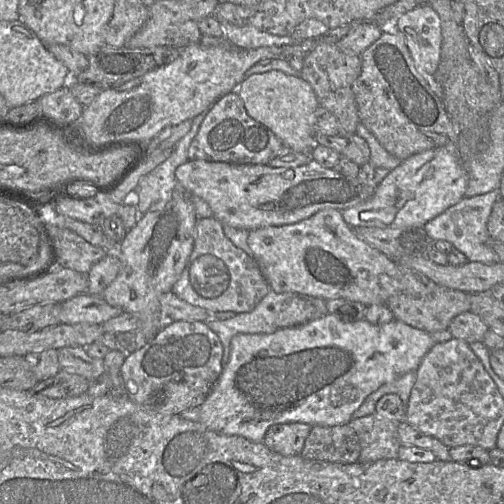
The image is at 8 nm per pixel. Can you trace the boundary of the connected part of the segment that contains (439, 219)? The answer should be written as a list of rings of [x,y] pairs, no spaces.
[[[500,189],[470,198],[464,196],[457,204],[426,223],[423,228],[433,241],[449,242],[462,252],[468,261],[494,264],[497,262],[497,256],[491,248],[494,241],[489,236],[487,222],[495,202],[500,199]]]

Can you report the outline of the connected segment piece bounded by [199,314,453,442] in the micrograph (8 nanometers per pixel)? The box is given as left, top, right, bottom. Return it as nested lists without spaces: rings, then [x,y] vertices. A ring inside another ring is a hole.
[[[332,314],[303,325],[279,328],[269,334],[239,333],[231,339],[228,363],[223,367],[205,401],[199,406],[199,422],[215,432],[241,436],[253,442],[263,442],[267,430],[276,424],[348,424],[352,414],[371,393],[407,372],[416,371],[423,357],[435,344],[451,338],[453,337],[448,330],[426,332],[396,319],[375,325],[365,319],[346,322]]]

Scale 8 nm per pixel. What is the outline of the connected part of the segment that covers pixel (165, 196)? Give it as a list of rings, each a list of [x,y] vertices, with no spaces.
[[[209,106],[201,114],[193,118],[190,130],[179,140],[172,154],[140,179],[136,187],[139,195],[138,212],[136,214],[137,222],[154,203],[168,201],[171,198],[172,191],[177,187],[176,169],[189,160],[189,146],[212,106]]]

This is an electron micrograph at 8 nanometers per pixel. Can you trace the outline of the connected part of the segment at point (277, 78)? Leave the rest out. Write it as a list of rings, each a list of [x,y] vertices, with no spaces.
[[[279,70],[252,74],[240,83],[236,93],[242,99],[249,116],[267,126],[284,146],[303,154],[314,149],[314,118],[320,105],[313,88],[303,78]]]

